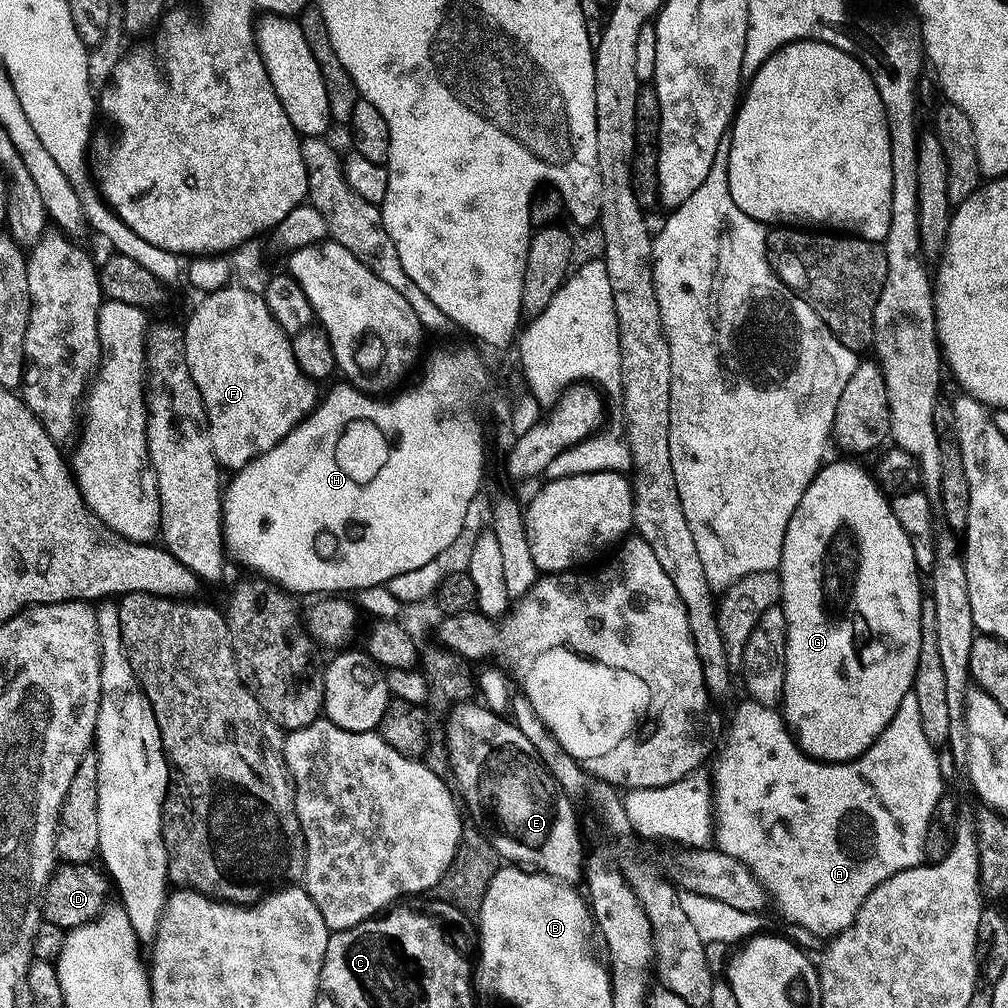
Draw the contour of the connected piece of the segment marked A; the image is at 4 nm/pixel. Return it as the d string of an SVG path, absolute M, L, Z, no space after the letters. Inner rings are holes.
M915 694L907 696L894 718L894 722L878 738L869 752L861 756L859 760L851 760L849 764L824 764L821 760L814 760L807 756L796 742L796 737L788 730L788 724L783 715L775 708L767 708L758 702L745 699L744 704L736 708L736 717L732 720L732 729L727 729L726 743L719 753L716 764L716 776L714 772L714 844L717 849L729 855L730 858L740 860L764 885L771 903L780 907L780 912L792 924L805 928L812 936L828 936L835 938L841 932L846 931L858 918L866 898L882 886L890 878L897 876L899 872L911 872L919 869L925 863L924 847L926 846L926 834L932 821L932 815L936 813L938 802L946 795L946 787L939 770L937 749L926 738L926 729L922 726L922 706L918 706L918 698Z

